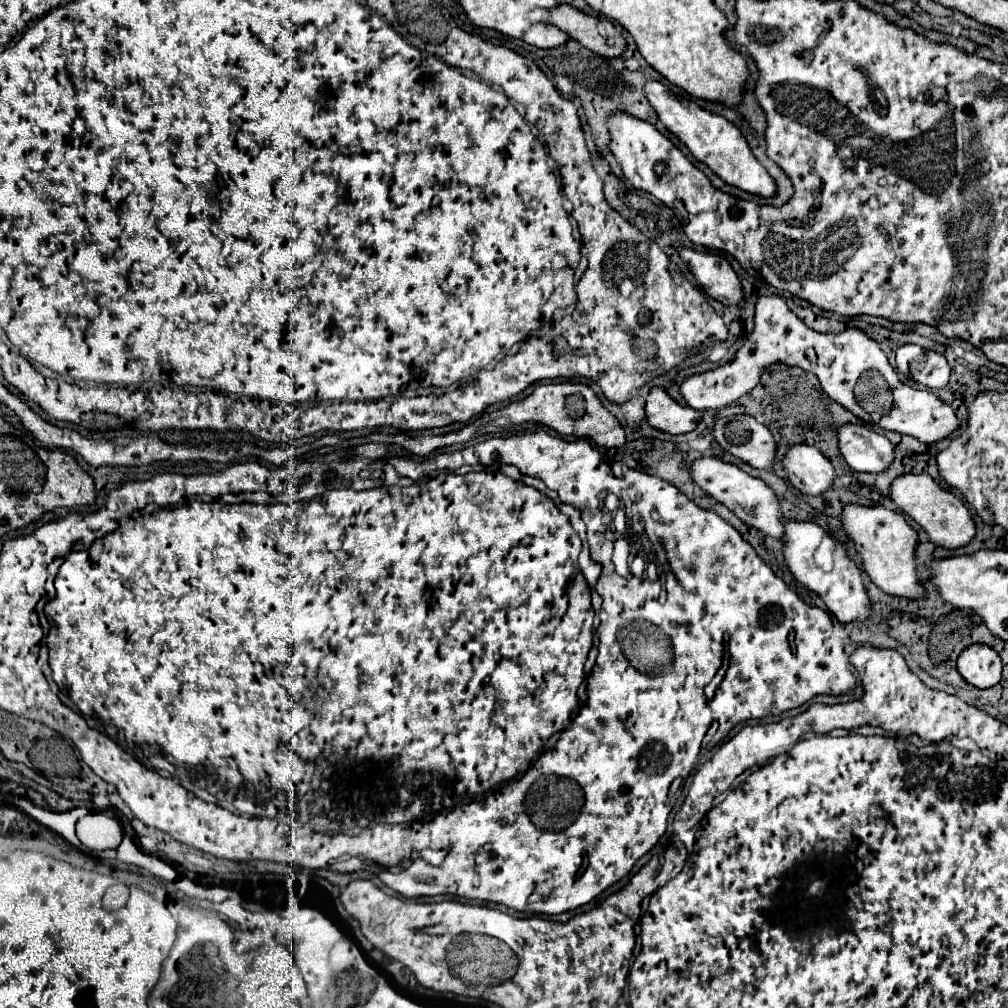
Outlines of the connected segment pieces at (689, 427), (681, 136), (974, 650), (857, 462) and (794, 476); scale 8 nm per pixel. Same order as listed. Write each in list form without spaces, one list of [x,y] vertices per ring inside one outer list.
[[[653,387],[645,399],[645,419],[651,427],[679,435],[689,433],[697,427],[697,421],[701,419],[701,411],[695,411],[691,407],[683,407],[677,401],[673,401],[663,389]]]
[[[645,81],[643,85],[643,93],[647,97],[647,101],[651,103],[651,107],[655,109],[659,121],[681,141],[687,145],[687,149],[691,151],[691,155],[705,163],[713,173],[717,173],[725,183],[735,185],[743,191],[749,191],[753,195],[763,195],[763,197],[771,197],[775,193],[775,183],[769,177],[769,173],[759,165],[759,161],[753,157],[745,137],[741,135],[741,131],[729,123],[725,117],[715,115],[703,107],[699,107],[695,101],[687,101],[683,97],[677,97],[675,93],[671,93],[665,85],[661,85],[659,81]]]
[[[969,645],[963,649],[957,669],[967,683],[979,689],[995,687],[1001,681],[1001,659],[989,645]]]
[[[841,425],[837,429],[839,453],[853,471],[879,473],[893,461],[893,445],[881,433],[865,425]]]
[[[791,445],[783,457],[783,471],[791,485],[805,495],[823,493],[835,479],[831,461],[809,445]]]

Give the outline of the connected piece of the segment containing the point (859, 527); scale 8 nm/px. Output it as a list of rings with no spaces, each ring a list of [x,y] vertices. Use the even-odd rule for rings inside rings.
[[[855,503],[843,505],[841,519],[845,519],[847,533],[853,535],[857,555],[861,557],[865,573],[871,581],[885,593],[899,597],[921,597],[921,577],[913,561],[913,551],[917,545],[917,533],[907,525],[901,513],[885,507],[863,507]]]

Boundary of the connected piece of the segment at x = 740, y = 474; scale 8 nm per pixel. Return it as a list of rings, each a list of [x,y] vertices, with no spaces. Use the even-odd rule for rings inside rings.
[[[699,457],[691,463],[689,469],[691,481],[695,485],[699,485],[707,495],[711,495],[715,501],[723,503],[727,509],[731,509],[741,521],[745,521],[747,525],[761,529],[765,535],[771,537],[781,537],[783,529],[781,529],[781,511],[779,511],[779,503],[777,497],[773,493],[773,489],[769,489],[761,479],[755,479],[751,475],[747,475],[745,471],[741,471],[737,465],[725,463],[717,457]]]

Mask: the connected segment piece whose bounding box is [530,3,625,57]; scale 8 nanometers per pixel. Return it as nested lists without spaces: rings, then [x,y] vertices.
[[[567,3],[557,5],[551,11],[536,8],[530,14],[533,23],[553,23],[571,39],[603,57],[617,57],[625,49],[625,41],[613,21],[587,15]]]

